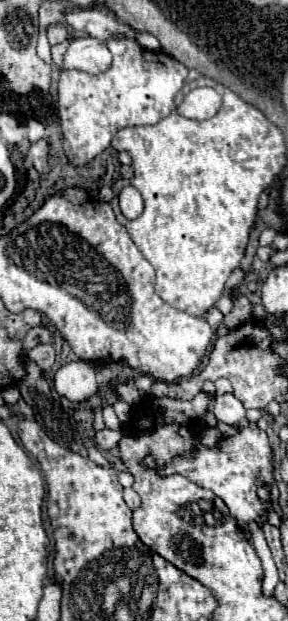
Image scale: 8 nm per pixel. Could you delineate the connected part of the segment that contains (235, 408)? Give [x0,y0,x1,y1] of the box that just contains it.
[214,393,246,425]

